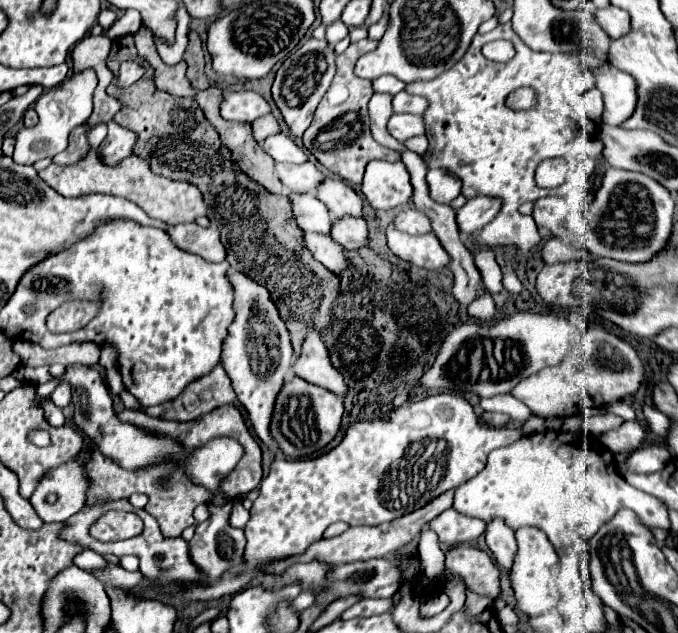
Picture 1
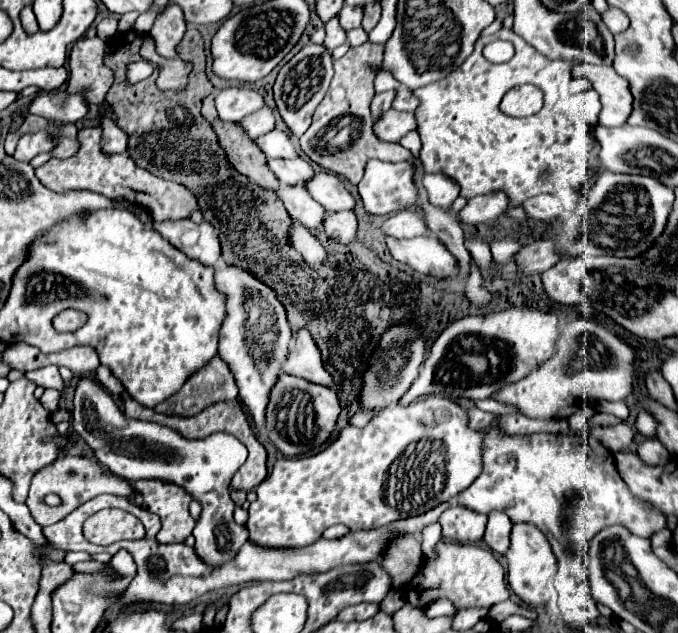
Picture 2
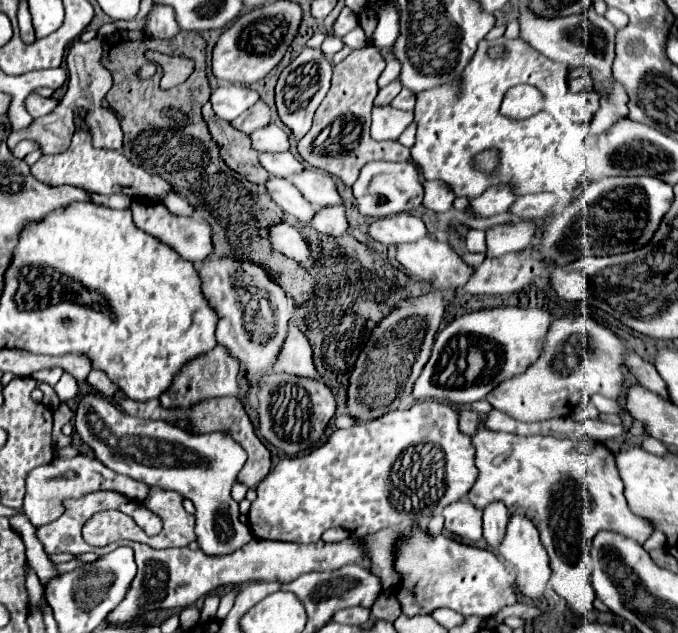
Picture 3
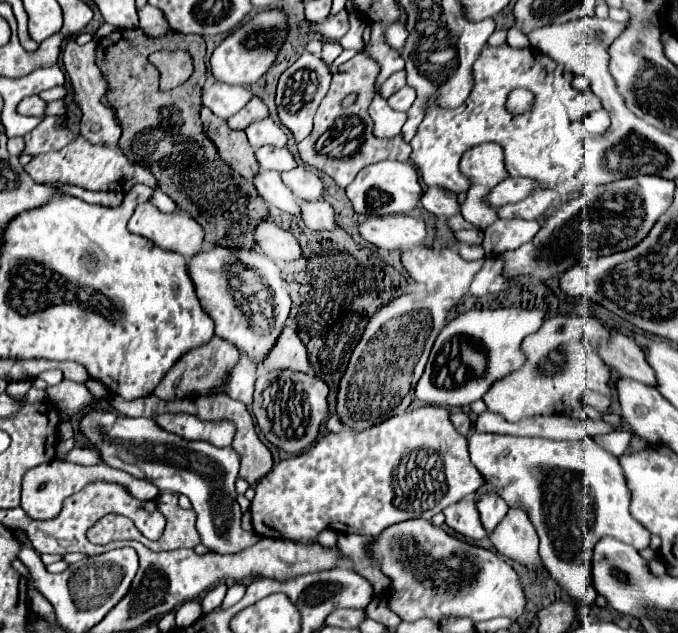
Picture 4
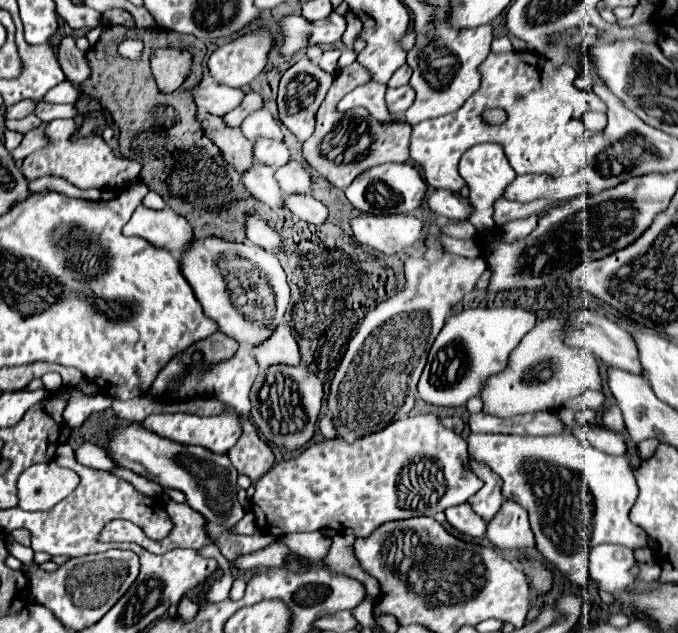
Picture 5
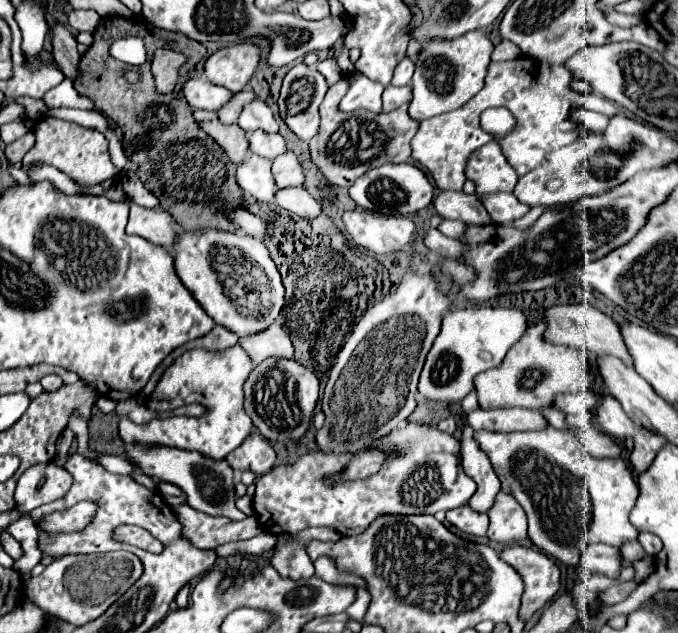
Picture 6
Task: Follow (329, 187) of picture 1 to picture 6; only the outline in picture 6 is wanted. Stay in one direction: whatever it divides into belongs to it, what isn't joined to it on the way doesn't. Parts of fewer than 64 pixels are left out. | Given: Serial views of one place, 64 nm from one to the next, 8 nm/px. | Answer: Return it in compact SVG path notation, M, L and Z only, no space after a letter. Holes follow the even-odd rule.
M286 152L284 156L280 156L280 160L274 160L272 174L276 178L278 188L292 188L304 184L302 166L292 152Z

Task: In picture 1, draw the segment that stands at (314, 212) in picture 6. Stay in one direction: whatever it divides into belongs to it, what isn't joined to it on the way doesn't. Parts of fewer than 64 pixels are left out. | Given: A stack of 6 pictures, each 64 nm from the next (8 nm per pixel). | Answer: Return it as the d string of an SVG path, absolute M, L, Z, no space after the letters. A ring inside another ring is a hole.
M344 216L332 228L332 238L340 242L346 250L360 250L368 246L368 224L366 220L356 220Z

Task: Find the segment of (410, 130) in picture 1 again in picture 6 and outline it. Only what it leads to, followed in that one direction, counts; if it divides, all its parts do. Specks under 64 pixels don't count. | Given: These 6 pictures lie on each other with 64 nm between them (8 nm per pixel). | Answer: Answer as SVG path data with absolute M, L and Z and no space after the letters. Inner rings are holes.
M358 76L356 82L352 82L350 90L346 92L346 96L340 102L340 110L342 112L352 112L358 108L366 108L374 114L382 112L382 96L384 86L376 84L372 80L368 80L366 76Z

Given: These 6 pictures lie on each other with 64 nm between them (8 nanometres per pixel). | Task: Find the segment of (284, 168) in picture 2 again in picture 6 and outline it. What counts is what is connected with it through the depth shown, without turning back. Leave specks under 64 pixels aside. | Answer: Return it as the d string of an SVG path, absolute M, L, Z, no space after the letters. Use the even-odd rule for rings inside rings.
M254 132L250 138L250 150L262 158L268 158L268 160L274 160L276 156L284 154L288 148L286 148L286 142L280 134L266 134L266 132Z

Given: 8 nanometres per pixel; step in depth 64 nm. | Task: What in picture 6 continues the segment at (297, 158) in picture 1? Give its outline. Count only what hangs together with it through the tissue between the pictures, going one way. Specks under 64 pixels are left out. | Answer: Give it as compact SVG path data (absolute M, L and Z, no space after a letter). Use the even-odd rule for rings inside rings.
M260 98L254 104L248 104L248 108L244 108L244 112L238 118L238 124L246 134L252 134L254 130L278 132L278 124L272 116L272 110Z

